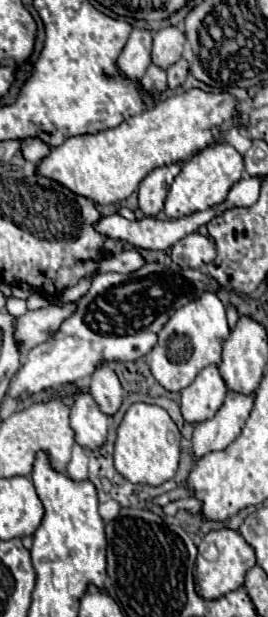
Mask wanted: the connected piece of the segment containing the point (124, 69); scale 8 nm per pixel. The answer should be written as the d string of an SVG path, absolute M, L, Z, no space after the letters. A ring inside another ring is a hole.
M133 30L123 52L119 54L117 68L119 74L131 82L139 82L151 64L151 32L149 30Z

